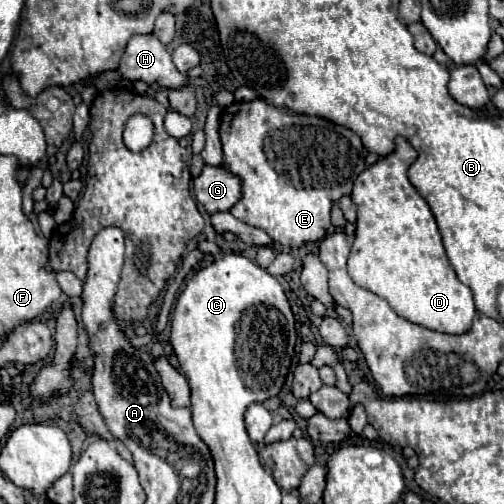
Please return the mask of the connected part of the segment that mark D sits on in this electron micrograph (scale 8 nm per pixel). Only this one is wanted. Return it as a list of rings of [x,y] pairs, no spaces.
[[[395,138],[395,150],[389,156],[379,158],[373,166],[365,168],[353,186],[351,200],[357,204],[357,222],[355,222],[355,242],[347,260],[347,272],[349,276],[361,286],[377,296],[385,298],[389,306],[403,316],[405,320],[411,320],[413,324],[447,332],[447,334],[463,334],[467,328],[471,328],[471,320],[475,316],[475,304],[471,290],[459,282],[455,270],[451,268],[441,234],[437,230],[435,218],[427,206],[427,202],[417,194],[417,190],[411,186],[407,178],[407,168],[415,160],[417,152],[407,144],[405,138]]]

